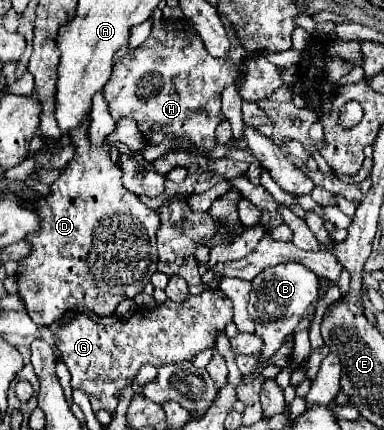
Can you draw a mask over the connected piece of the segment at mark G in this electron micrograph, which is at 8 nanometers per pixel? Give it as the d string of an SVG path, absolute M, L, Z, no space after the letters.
M204 291L200 295L190 295L188 301L182 303L166 299L156 309L136 309L128 321L116 321L106 327L86 313L78 313L72 323L60 327L56 347L72 375L70 385L88 395L94 411L104 409L114 413L124 387L132 383L142 365L150 363L162 367L190 361L206 347L212 347L214 337L224 331L230 321L232 301Z

